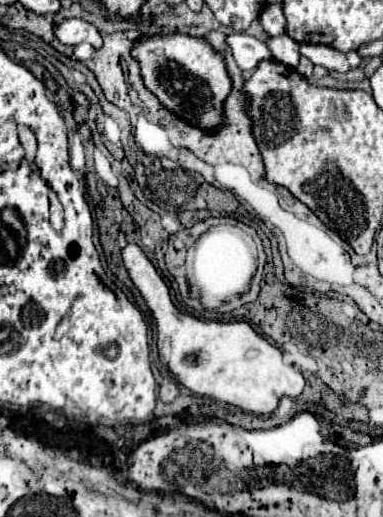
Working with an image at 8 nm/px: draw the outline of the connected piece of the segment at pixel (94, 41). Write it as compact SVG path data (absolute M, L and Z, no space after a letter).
M65 19L63 23L55 25L55 35L63 45L91 43L95 49L103 45L103 37L99 29L85 19Z

